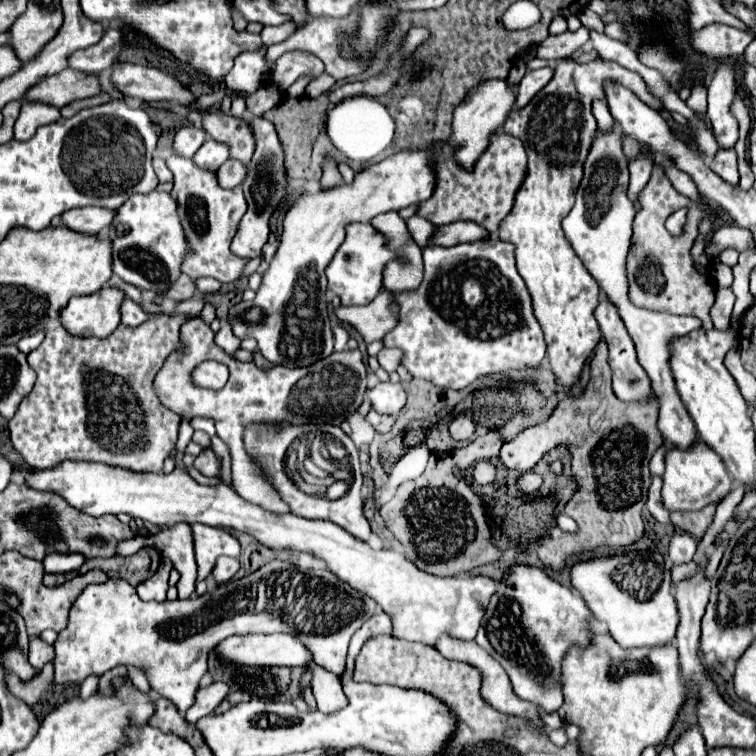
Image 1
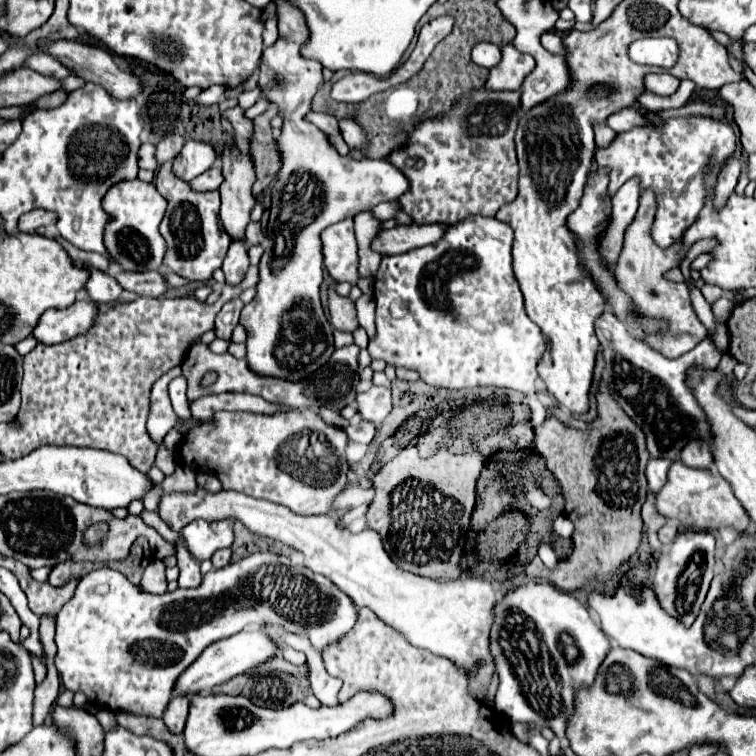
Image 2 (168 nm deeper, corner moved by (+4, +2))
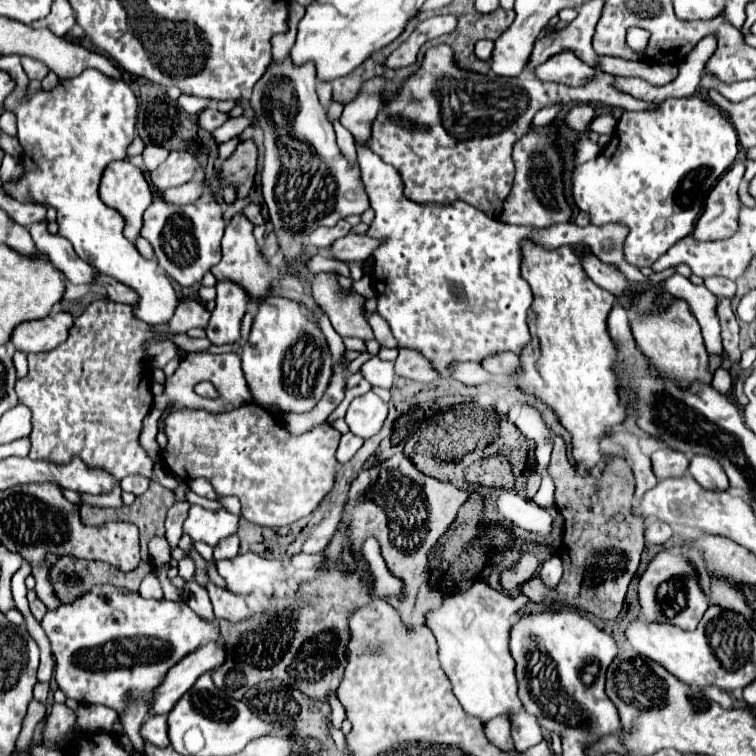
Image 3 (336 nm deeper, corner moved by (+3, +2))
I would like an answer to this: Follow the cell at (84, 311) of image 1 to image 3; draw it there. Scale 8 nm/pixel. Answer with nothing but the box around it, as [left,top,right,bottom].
[13,312,73,352]

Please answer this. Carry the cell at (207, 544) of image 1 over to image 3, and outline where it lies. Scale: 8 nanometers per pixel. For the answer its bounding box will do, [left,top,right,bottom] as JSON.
[183,506,239,546]

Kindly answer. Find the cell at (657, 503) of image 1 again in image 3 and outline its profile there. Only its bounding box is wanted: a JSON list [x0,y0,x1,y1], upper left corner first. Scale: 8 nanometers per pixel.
[651,448,689,480]

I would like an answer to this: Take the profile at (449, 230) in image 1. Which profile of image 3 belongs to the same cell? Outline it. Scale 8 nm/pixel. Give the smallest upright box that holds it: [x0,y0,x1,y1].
[329,234,383,264]

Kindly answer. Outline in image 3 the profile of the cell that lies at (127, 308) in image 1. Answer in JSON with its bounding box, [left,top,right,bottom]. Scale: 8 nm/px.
[29,222,97,284]

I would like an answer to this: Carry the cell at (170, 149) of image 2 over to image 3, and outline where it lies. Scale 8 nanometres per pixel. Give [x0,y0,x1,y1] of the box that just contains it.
[143,144,169,172]

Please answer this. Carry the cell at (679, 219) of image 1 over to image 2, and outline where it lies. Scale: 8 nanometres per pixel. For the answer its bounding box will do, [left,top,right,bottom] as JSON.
[594,116,736,248]

